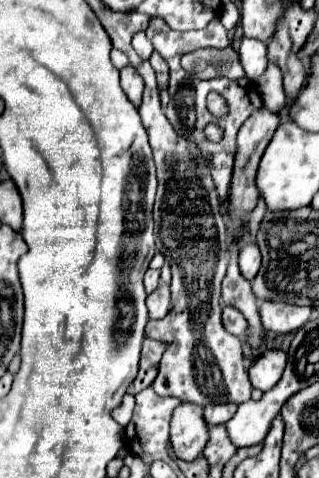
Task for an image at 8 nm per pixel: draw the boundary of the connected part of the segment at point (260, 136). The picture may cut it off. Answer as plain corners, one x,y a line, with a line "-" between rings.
264,107
258,109
248,117
248,121
240,127
238,131
238,151
236,151
236,161
234,161
234,175
232,175
232,187
230,187
230,197
228,197
228,229
234,231
236,235
242,231
244,223
248,221
248,213
256,207
258,201
258,187
254,183
254,175
258,171
260,157
270,143
274,131
278,127
278,117
266,111

